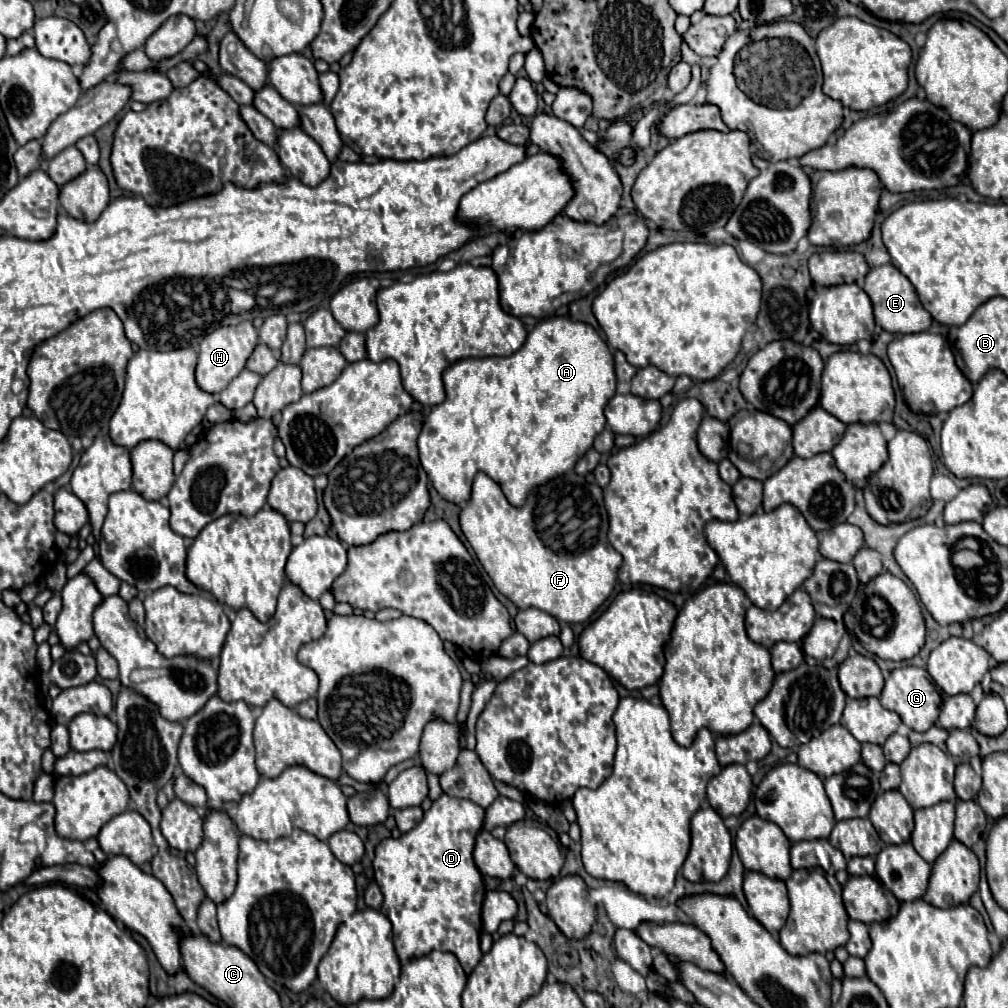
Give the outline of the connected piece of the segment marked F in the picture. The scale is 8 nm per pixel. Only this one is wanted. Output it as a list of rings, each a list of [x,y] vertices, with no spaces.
[[[575,470],[535,488],[529,494],[525,506],[519,508],[507,502],[497,482],[479,472],[473,482],[471,500],[461,510],[459,520],[467,542],[493,580],[495,588],[519,610],[539,608],[559,622],[577,624],[589,620],[613,592],[617,570],[623,564],[623,558],[607,540],[609,514],[603,504],[603,490],[597,484],[587,484],[587,480],[575,474]]]

